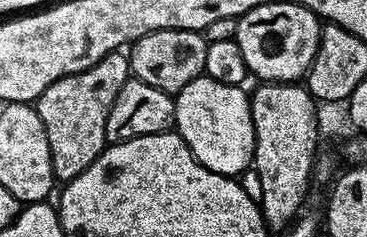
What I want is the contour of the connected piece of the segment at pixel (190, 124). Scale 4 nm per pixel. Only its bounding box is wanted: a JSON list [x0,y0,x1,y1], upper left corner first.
[174,75,255,178]

